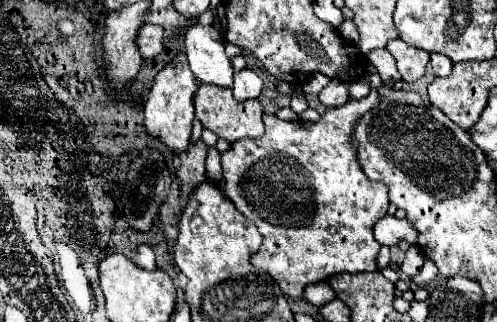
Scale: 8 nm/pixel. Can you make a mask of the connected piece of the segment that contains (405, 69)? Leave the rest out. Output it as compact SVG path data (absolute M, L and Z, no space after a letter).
M401 39L389 41L387 49L395 57L397 71L401 73L403 81L413 83L413 81L417 81L425 75L425 69L427 69L427 63L429 63L429 53L427 51L423 51L419 47L413 47L413 45L407 45Z

